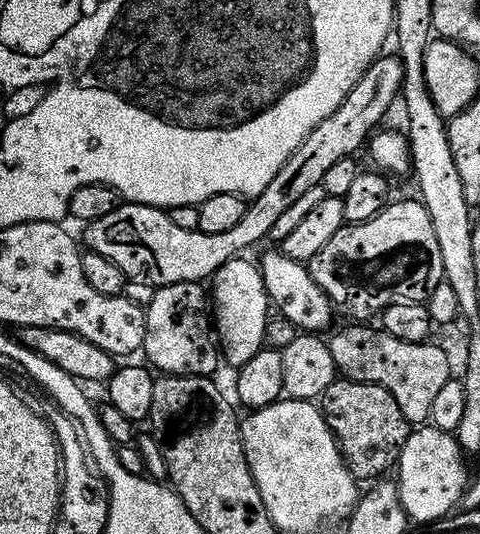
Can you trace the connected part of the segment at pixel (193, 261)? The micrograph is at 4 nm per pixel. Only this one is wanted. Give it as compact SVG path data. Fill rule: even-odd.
M384 54L378 56L361 72L359 81L339 109L329 114L287 157L287 161L267 181L267 189L256 196L246 206L239 225L227 233L203 233L202 231L182 229L171 222L168 210L152 207L146 203L122 202L121 206L111 209L107 217L84 224L84 246L95 253L103 253L107 261L115 261L123 269L126 280L145 282L154 288L166 287L172 283L201 283L208 280L228 259L238 258L248 247L253 247L268 236L275 220L297 200L307 189L321 186L321 179L327 169L336 161L354 156L360 146L380 126L379 121L388 116L390 105L401 92L404 67L399 56Z

